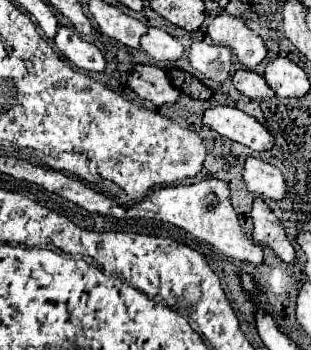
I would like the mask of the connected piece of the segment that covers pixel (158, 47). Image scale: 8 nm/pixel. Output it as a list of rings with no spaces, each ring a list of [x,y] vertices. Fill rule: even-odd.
[[[148,28],[140,40],[140,46],[154,60],[176,60],[184,52],[184,46],[162,28]]]

